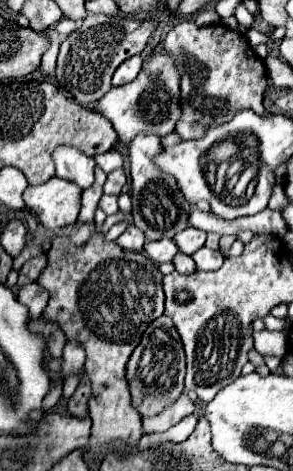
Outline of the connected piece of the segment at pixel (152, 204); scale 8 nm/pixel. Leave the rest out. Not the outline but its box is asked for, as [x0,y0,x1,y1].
[129,135,191,241]

